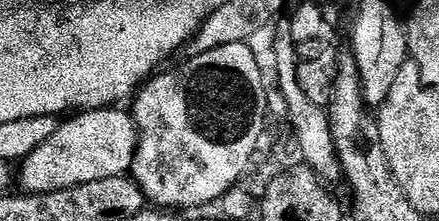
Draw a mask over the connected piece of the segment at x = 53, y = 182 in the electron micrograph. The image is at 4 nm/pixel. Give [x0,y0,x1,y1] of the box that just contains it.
[21,106,138,194]

